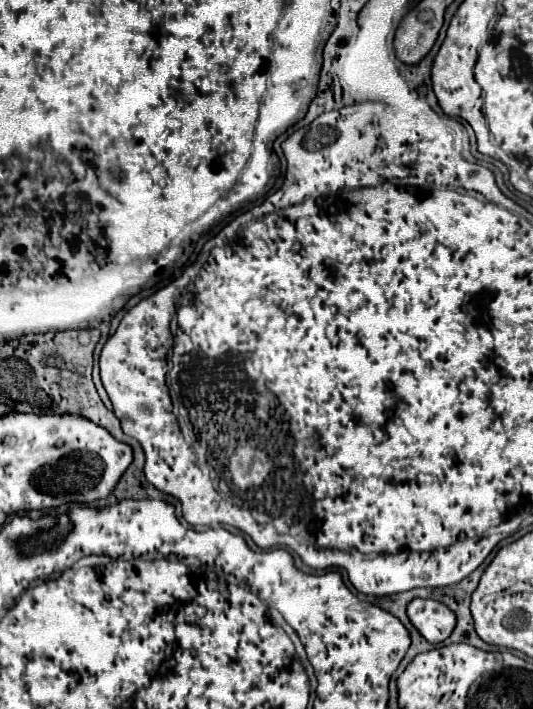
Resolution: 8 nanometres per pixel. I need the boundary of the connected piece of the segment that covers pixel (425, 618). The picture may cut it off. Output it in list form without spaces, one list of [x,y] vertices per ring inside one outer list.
[[[415,598],[407,606],[407,616],[419,634],[431,642],[441,644],[455,628],[455,614],[441,602]]]

